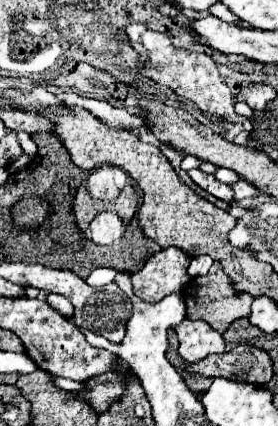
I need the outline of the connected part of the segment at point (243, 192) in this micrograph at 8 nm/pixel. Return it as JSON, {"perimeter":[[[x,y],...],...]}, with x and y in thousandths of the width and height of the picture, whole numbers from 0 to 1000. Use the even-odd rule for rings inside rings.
{"perimeter":[[[853,425],[853,430],[831,434],[831,444],[838,444],[838,467],[845,472],[867,472],[867,467],[888,467],[888,462],[932,458],[932,448],[910,434],[888,434],[888,425]]]}

